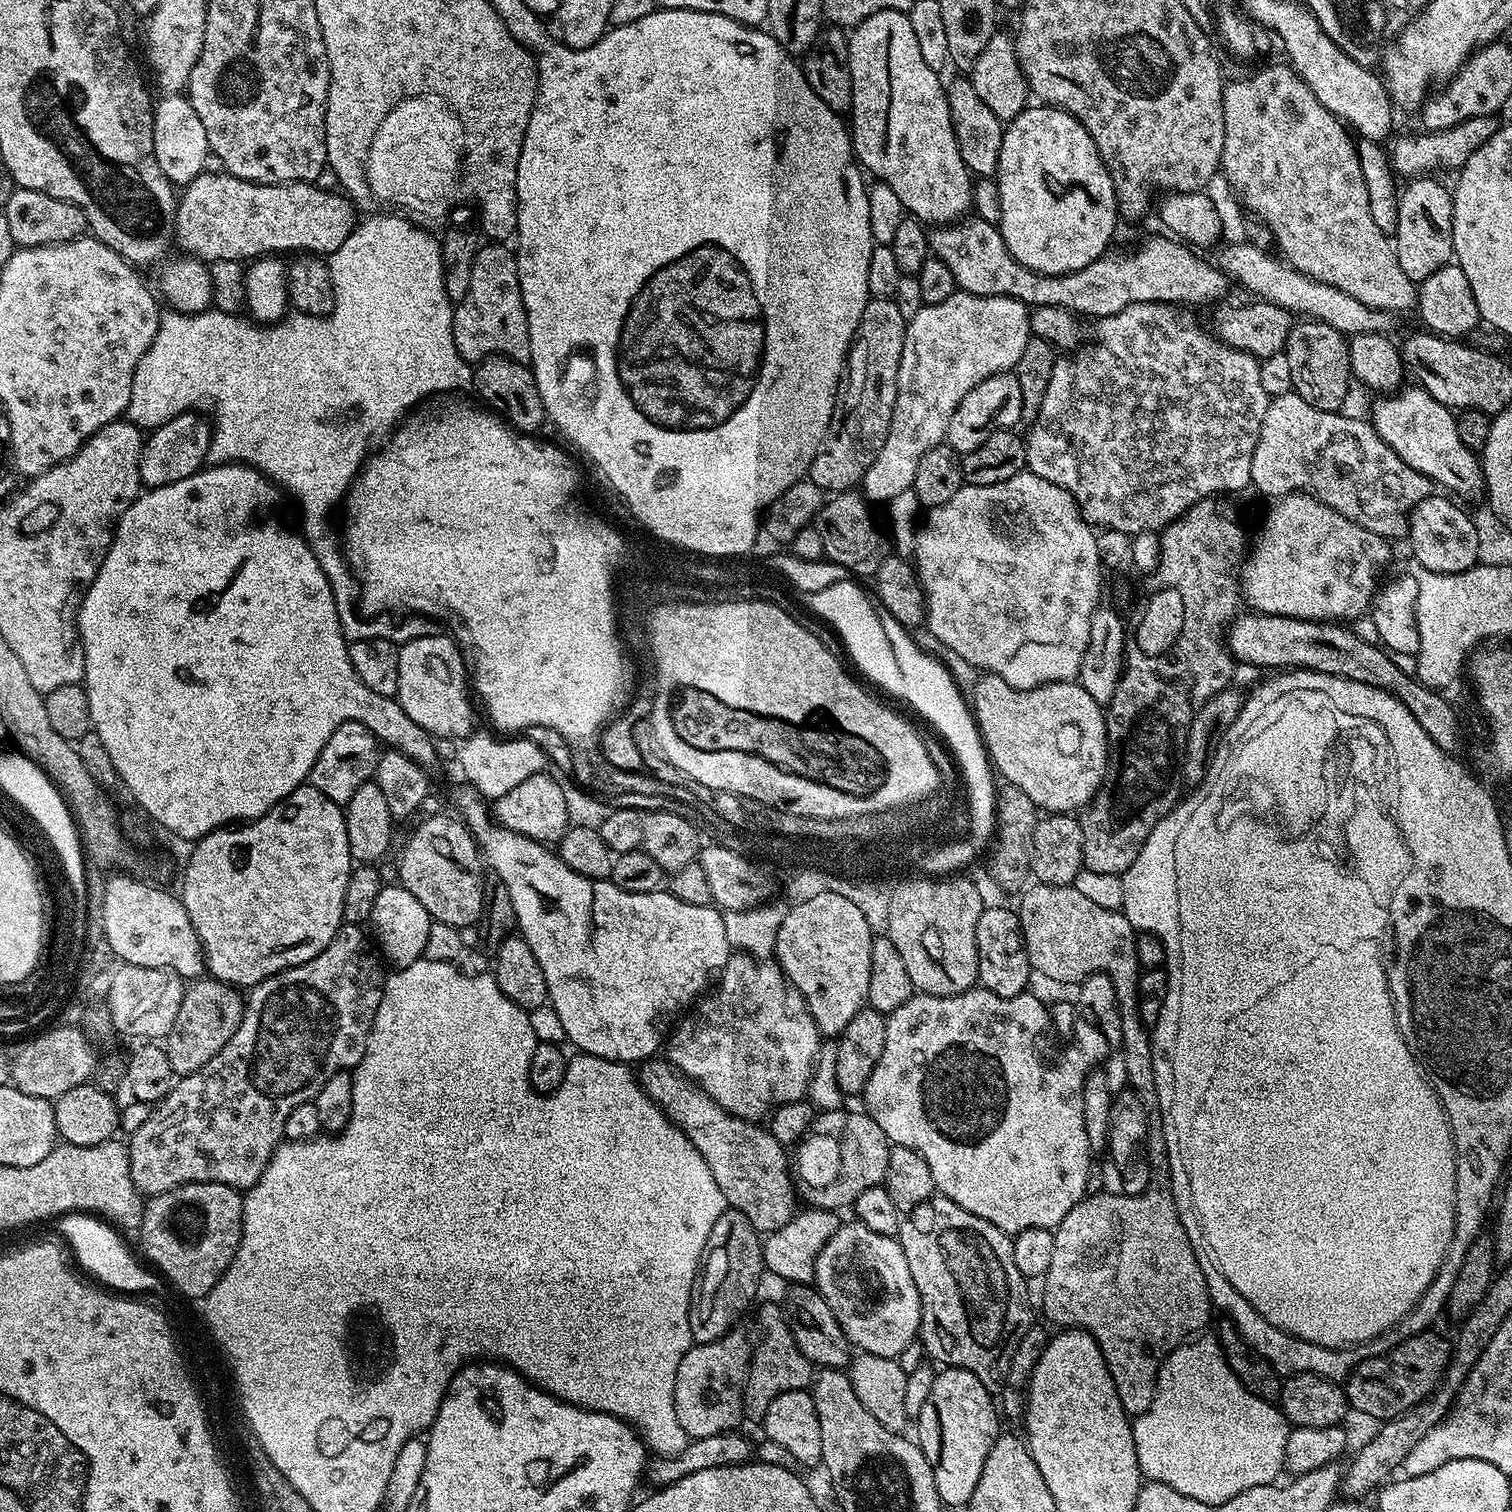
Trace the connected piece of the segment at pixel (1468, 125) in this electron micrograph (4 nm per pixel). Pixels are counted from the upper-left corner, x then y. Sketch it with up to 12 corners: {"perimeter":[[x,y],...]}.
{"perimeter":[[1495,115],[1472,116],[1441,132],[1397,135],[1392,170],[1416,178],[1463,168],[1500,129]]}

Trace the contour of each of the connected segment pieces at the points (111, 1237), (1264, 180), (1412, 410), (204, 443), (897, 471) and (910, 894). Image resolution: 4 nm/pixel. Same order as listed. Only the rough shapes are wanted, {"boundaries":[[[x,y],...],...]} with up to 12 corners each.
{"boundaries":[[[91,1213],[61,1217],[77,1262],[120,1294],[160,1294],[165,1281],[123,1235]],[[1281,62],[1224,89],[1222,176],[1287,263],[1416,308],[1353,133]],[[1423,388],[1373,404],[1376,433],[1457,497],[1486,488],[1455,413]],[[199,411],[151,429],[140,452],[145,489],[190,478],[208,460]],[[957,290],[907,321],[890,434],[862,492],[887,502],[958,402],[1012,372],[1029,305]],[[963,875],[908,884],[892,936],[925,996],[977,987],[986,901]]]}

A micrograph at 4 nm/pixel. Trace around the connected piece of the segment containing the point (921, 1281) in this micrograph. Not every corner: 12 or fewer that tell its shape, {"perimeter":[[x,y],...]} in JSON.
{"perimeter":[[934,1194],[901,1219],[923,1351],[1003,1393],[1034,1323],[1013,1237]]}

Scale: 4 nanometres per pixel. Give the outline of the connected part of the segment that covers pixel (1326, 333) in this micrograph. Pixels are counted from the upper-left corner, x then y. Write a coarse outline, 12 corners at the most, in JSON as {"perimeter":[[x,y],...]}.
{"perimeter":[[1320,321],[1293,323],[1283,353],[1292,391],[1343,409],[1348,341]]}

